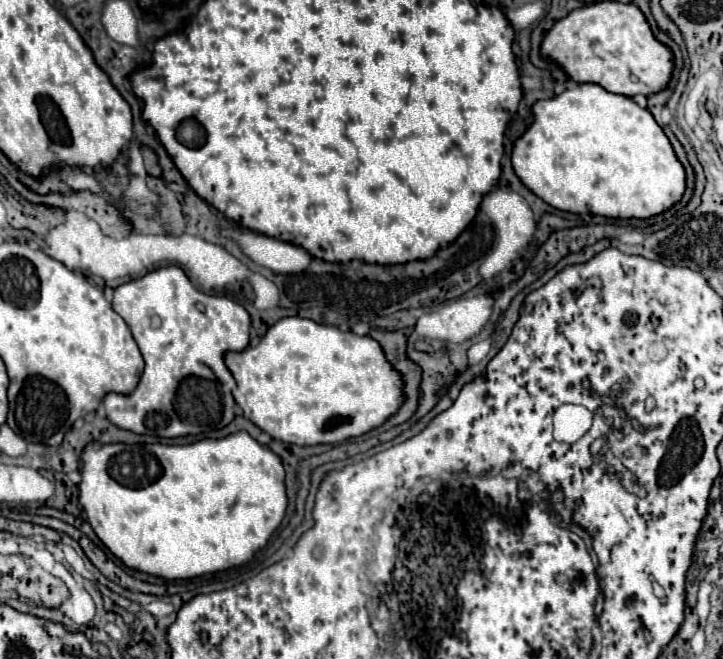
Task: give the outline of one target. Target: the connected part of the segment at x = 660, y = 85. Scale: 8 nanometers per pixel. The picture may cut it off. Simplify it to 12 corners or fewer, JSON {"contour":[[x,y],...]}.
{"contour":[[635,4],[557,20],[541,58],[613,94],[663,90],[671,52]]}

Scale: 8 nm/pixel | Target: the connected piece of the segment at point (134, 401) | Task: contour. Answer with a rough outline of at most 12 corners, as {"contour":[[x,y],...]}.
{"contour":[[179,266],[117,286],[145,370],[103,398],[137,434],[201,434],[235,416],[223,352],[251,318]]}

